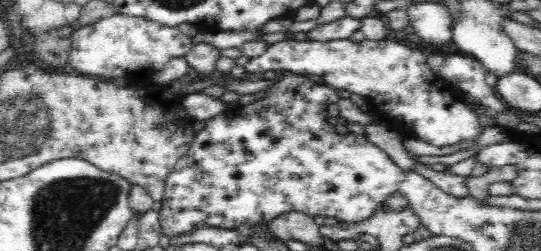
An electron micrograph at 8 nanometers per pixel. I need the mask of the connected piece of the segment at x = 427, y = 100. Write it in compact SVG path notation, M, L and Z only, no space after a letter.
M388 36L383 41L365 39L361 43L353 43L349 39L327 42L291 39L273 43L262 55L251 58L244 67L249 74L255 75L267 71L275 71L279 74L290 72L301 76L318 75L322 84L330 86L335 91L345 90L363 95L372 113L380 121L384 121L385 125L397 130L403 140L414 138L439 148L461 144L468 140L476 141L484 130L477 114L455 93L453 87L440 77L439 73L433 73L431 67L427 65L426 56L424 50L412 49L396 42L392 36Z

